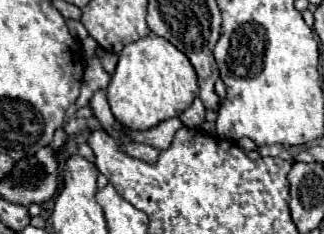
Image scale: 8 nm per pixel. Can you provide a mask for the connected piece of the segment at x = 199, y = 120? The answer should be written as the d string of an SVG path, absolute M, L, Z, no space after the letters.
M196 97L193 104L179 115L184 126L200 128L205 122L206 109L201 100Z

